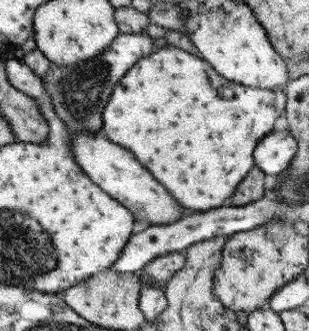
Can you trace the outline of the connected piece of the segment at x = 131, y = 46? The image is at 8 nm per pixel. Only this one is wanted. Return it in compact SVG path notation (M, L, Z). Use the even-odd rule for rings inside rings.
M119 33L102 53L93 56L92 59L66 67L50 63L42 81L51 101L48 105L52 107L52 113L72 132L82 130L93 134L100 131L102 109L108 101L112 85L116 84L141 57L152 53L152 40L145 33Z

